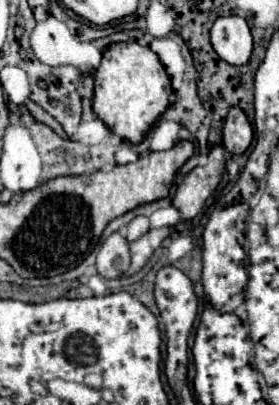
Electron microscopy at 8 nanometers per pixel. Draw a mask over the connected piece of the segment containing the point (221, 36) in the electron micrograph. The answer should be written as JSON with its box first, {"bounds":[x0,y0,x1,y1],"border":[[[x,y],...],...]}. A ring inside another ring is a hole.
{"bounds":[210,16,252,66],"border":[[[242,16],[218,18],[210,28],[210,42],[214,52],[232,66],[246,64],[252,52],[252,34]]]}

